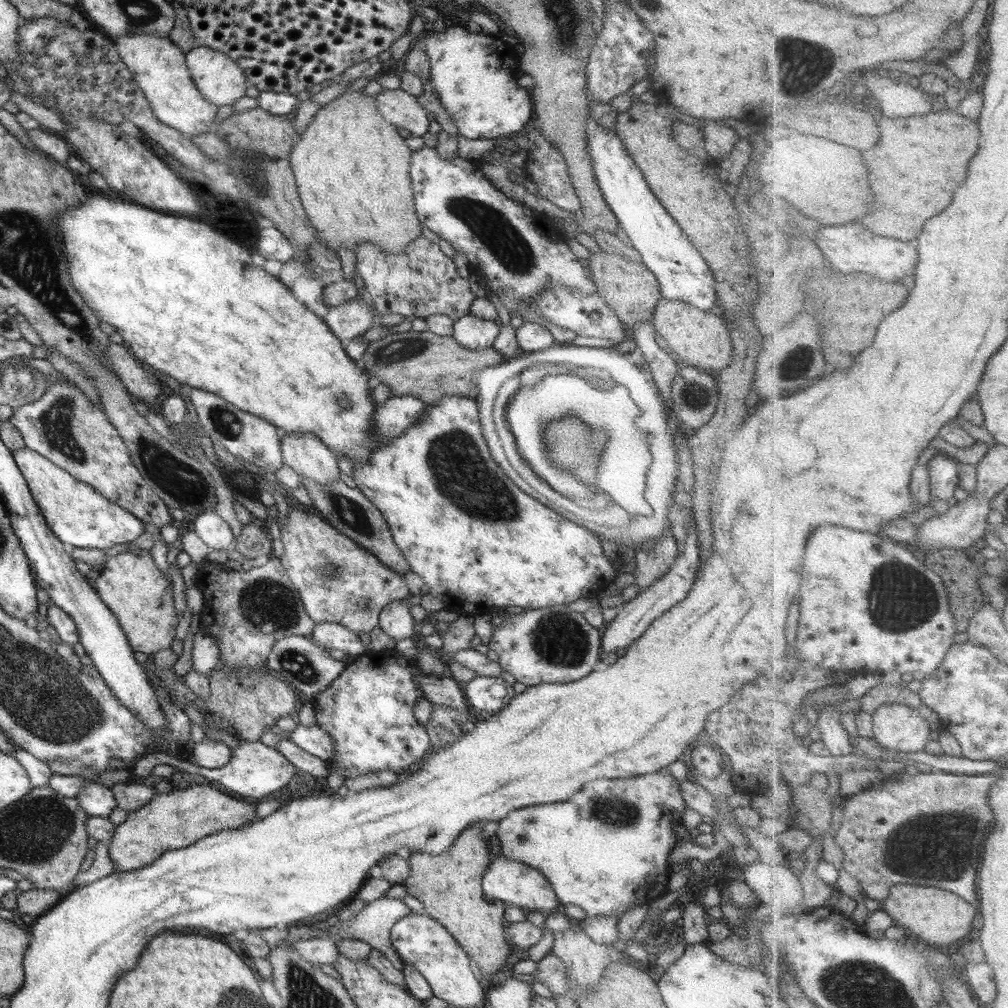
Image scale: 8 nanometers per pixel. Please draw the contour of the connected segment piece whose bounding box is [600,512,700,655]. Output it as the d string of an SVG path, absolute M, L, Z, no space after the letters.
M689 512L687 516L690 520L689 535L684 541L683 549L680 550L679 555L675 558L670 570L662 578L652 583L646 590L640 592L637 597L626 603L622 610L618 612L618 615L602 628L602 640L600 640L602 655L610 652L621 653L623 650L628 649L632 642L644 635L645 630L654 620L688 596L689 590L692 588L694 580L696 580L696 570L698 570L700 565L700 550L693 515Z

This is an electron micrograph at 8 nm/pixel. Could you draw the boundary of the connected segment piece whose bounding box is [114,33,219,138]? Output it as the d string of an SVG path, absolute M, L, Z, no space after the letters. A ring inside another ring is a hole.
M124 33L117 36L114 44L124 64L133 74L133 79L148 99L154 116L157 116L160 122L190 138L216 130L219 123L214 123L214 119L218 107L200 94L186 66L185 52L169 37Z

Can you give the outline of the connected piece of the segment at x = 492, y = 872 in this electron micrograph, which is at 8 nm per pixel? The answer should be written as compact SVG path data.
M502 854L492 857L483 874L481 887L486 897L505 903L510 902L528 912L540 911L546 916L563 908L550 881L538 869L532 868L522 861L510 860Z

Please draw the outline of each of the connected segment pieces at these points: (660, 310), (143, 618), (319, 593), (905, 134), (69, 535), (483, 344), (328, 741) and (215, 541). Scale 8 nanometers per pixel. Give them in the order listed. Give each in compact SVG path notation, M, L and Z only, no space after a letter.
M661 297L653 312L655 331L666 340L669 352L684 365L715 373L733 362L733 342L725 316L718 317L690 304Z
M130 547L115 556L108 556L108 560L100 569L94 584L95 591L100 595L102 602L114 613L133 652L141 652L148 656L154 656L160 650L170 648L176 636L178 615L175 611L172 585L167 576L156 566L149 550L138 547Z
M290 506L288 523L280 529L285 549L279 559L299 592L305 611L315 623L337 622L354 635L370 632L379 624L380 611L387 604L406 600L411 595L400 573L338 532L313 507Z
M947 108L946 112L938 111L938 114L932 113L932 116L928 115L926 118L925 115L918 115L916 118L888 118L888 116L880 118L882 140L876 148L870 148L866 152L871 182L874 183L876 212L860 218L860 222L866 224L876 234L894 236L898 240L916 240L924 232L926 222L942 214L954 202L956 190L964 186L970 170L970 160L980 152L980 140L983 136L978 120L972 122L971 118L952 110Z
M27 447L13 453L14 460L30 487L35 503L40 508L48 528L66 547L97 548L104 550L117 544L132 543L144 534L145 524L131 512L110 502L89 484L76 480L63 468Z
M466 315L454 321L452 336L464 348L478 350L493 346L500 330L499 321L484 320L474 315Z
M316 724L310 728L298 725L291 732L290 740L294 741L302 750L306 750L326 762L333 755L333 740Z
M214 510L198 513L192 526L194 526L193 531L210 548L224 551L235 548L232 529Z

